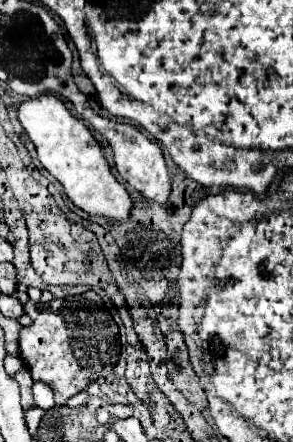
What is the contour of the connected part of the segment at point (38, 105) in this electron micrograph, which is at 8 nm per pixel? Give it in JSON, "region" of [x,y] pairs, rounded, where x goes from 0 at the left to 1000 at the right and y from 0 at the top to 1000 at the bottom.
{"region":[[[137,215],[123,224],[82,229],[61,242],[61,269],[116,324],[143,378],[212,414],[232,450],[259,468],[300,486],[341,486],[389,500],[430,500],[444,491],[451,450],[382,396],[348,328],[314,310],[307,292],[280,274],[239,260],[198,219]]]}

